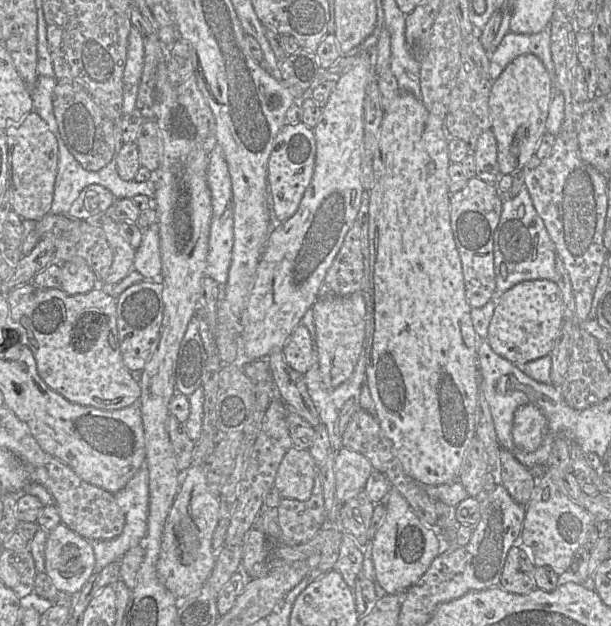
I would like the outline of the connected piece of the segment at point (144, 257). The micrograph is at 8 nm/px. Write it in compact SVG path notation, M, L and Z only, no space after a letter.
M155 223L143 231L142 242L135 251L133 269L112 288L112 296L118 298L130 286L144 282L163 284L162 262L159 246L159 228Z

